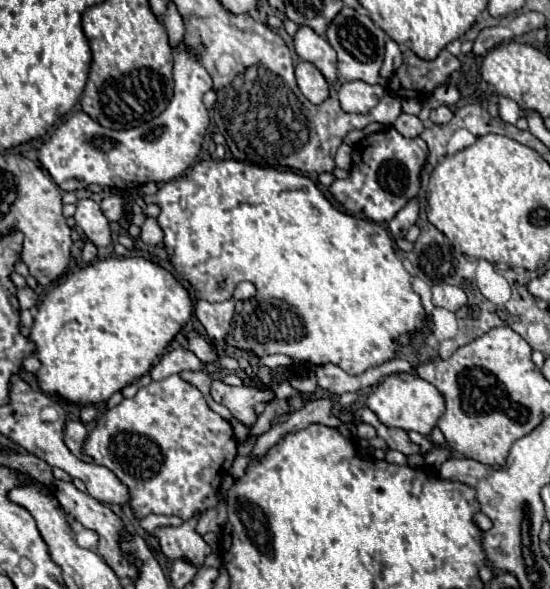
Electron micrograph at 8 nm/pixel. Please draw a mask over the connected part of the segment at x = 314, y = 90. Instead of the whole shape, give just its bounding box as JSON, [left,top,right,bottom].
[295,61,329,103]

